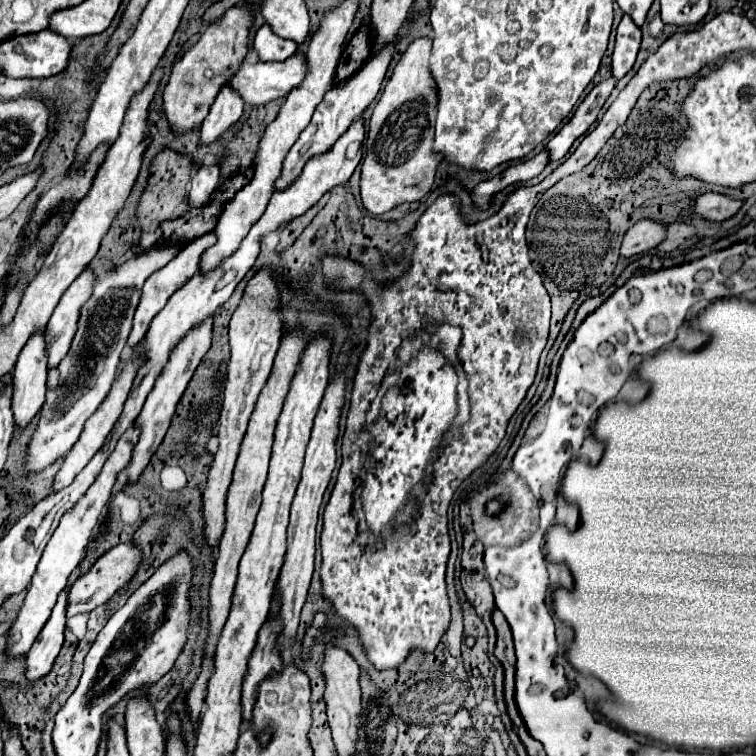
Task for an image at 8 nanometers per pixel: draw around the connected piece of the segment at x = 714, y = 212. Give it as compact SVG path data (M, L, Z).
M705 193L705 195L697 197L695 213L705 219L711 219L711 221L725 221L725 219L733 217L741 209L741 205L743 205L743 201L731 199L727 195Z

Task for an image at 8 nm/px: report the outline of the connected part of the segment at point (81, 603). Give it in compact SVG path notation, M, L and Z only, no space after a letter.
M123 543L103 553L87 573L83 573L71 583L69 595L67 595L67 617L73 617L77 613L89 613L95 607L107 603L111 595L117 593L133 577L133 573L139 567L139 561L141 561L141 551L133 543Z

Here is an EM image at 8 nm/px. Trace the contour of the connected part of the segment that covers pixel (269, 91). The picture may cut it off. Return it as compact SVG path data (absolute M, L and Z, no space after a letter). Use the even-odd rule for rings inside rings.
M295 53L281 63L243 63L229 81L247 105L263 105L297 89L307 75L307 57Z

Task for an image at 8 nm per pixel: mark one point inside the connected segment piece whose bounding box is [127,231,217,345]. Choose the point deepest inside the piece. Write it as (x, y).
(166, 281)

